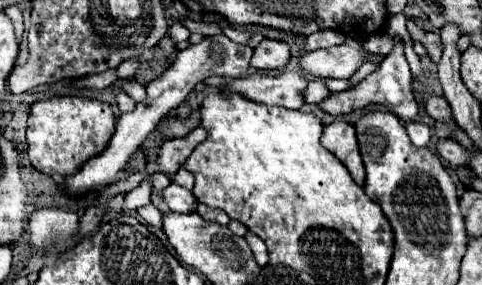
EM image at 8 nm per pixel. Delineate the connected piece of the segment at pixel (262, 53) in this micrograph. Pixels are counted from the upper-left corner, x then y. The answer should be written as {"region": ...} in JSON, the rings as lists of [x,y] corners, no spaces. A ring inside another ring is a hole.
{"region":[[[263,39],[251,59],[251,67],[255,69],[283,69],[287,61],[291,59],[291,47],[285,41],[275,41],[275,39]]]}

